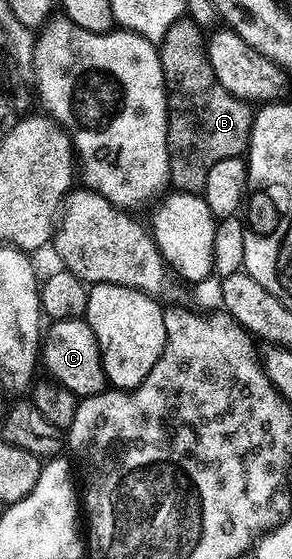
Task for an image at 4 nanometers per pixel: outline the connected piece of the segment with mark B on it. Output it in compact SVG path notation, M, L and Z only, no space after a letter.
M175 21L157 48L167 88L167 175L178 192L202 194L205 179L209 179L209 171L215 164L246 154L253 109L219 82L207 58L204 30L194 21Z

